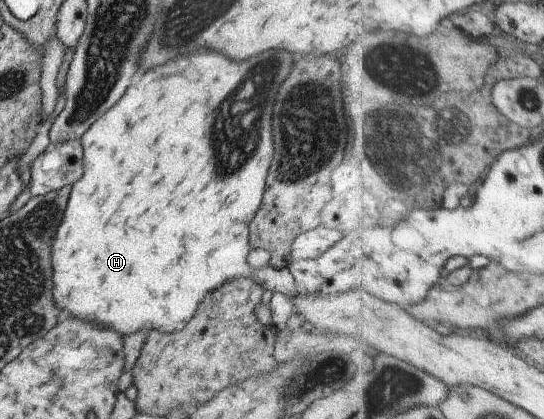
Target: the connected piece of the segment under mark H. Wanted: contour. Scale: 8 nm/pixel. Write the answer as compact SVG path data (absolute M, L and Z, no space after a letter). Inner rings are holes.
M270 50L270 52L268 52L268 54L262 54L262 56L258 56L258 58L254 58L254 60L250 60L250 62L240 62L240 64L234 64L234 62L230 62L230 60L228 60L228 58L226 58L226 56L222 56L222 54L212 54L212 52L196 52L196 54L190 54L190 56L184 56L184 58L180 58L180 60L176 60L176 62L172 62L172 64L168 64L168 66L164 66L164 68L156 68L156 70L152 70L152 72L146 72L146 74L144 74L144 76L142 76L142 78L140 78L140 82L134 82L134 84L132 84L132 86L130 86L130 88L128 88L128 90L126 90L126 94L124 94L124 96L122 96L122 98L120 98L120 100L118 100L118 104L114 104L114 108L110 108L110 110L109 110L109 111L106 111L106 112L105 112L105 113L104 113L104 116L101 116L101 117L100 117L100 118L99 118L99 119L98 119L98 120L97 120L97 121L96 121L96 122L95 122L95 123L94 123L94 124L93 124L93 125L92 125L92 126L90 126L90 128L88 128L88 130L86 130L86 132L85 132L85 133L84 133L84 134L83 134L83 135L82 135L82 136L81 136L81 145L82 145L82 148L83 148L83 173L82 173L82 176L81 176L81 177L80 177L80 178L79 178L79 179L78 179L78 180L77 180L77 181L76 181L76 182L75 182L75 183L74 183L74 184L73 184L73 185L71 185L71 193L70 193L70 194L69 194L69 199L68 199L68 202L67 202L67 207L66 207L66 208L65 208L65 211L64 211L64 212L63 212L63 216L64 216L64 218L62 218L62 224L60 224L60 226L58 226L58 232L56 232L56 234L54 234L54 240L52 240L52 250L50 250L50 252L52 252L52 256L50 256L50 262L52 262L52 272L54 272L54 274L52 274L52 282L54 282L54 292L52 292L52 294L54 294L54 302L56 302L56 306L58 306L58 308L60 308L60 310L68 310L68 312L70 312L70 314L72 314L72 316L74 316L74 318L78 318L78 320L86 320L86 322L92 322L92 324L93 324L93 325L95 325L95 326L96 326L96 327L102 327L102 328L103 328L103 329L110 329L110 330L111 330L111 331L116 331L116 332L117 332L117 333L119 333L119 334L120 334L120 335L121 335L121 336L122 336L122 338L123 338L123 337L125 337L125 336L126 336L126 335L133 335L133 334L134 334L134 333L137 333L137 332L138 332L138 331L145 331L145 332L146 332L146 334L149 334L149 333L150 333L150 332L151 332L151 331L160 331L160 332L161 332L161 333L168 333L168 334L173 334L173 335L176 335L176 334L178 334L178 332L179 332L179 330L182 330L182 329L183 329L183 328L184 328L184 327L185 327L185 326L186 326L186 324L188 324L188 322L190 322L190 320L192 320L192 317L193 317L193 316L194 316L194 315L195 315L195 314L196 314L196 313L197 313L197 310L198 310L198 309L199 309L199 308L200 308L200 307L201 307L201 304L202 304L202 301L203 301L203 300L204 300L204 299L205 299L205 298L206 298L206 297L207 297L207 296L208 296L208 295L209 295L209 294L210 294L210 293L211 293L211 292L214 292L214 291L217 291L217 290L218 290L218 289L219 289L219 288L220 288L220 287L224 287L224 286L225 286L225 284L226 284L226 283L229 283L229 282L232 282L232 281L233 281L233 280L236 280L236 279L237 279L237 278L240 278L240 277L244 277L244 278L249 278L249 279L250 279L250 278L251 278L251 277L252 277L252 278L254 278L254 276L255 276L255 274L260 274L260 268L255 268L255 267L253 267L253 266L251 266L251 265L250 265L250 264L249 264L249 263L248 263L248 262L247 262L247 261L246 261L246 256L248 256L248 253L249 253L249 252L250 252L250 250L251 250L251 248L250 248L250 243L249 243L249 240L250 240L250 229L249 229L249 224L250 224L250 223L251 223L251 222L252 222L252 219L253 219L253 218L254 218L254 216L256 216L256 215L257 215L257 212L258 212L258 208L260 208L260 207L261 207L261 204L262 204L262 201L263 201L263 196L264 196L264 193L265 193L265 190L266 190L266 176L268 176L268 171L269 171L269 168L270 168L270 162L272 162L272 152L274 152L274 144L272 144L272 132L270 132L270 128L272 128L272 118L270 118L270 116L272 116L272 108L274 108L274 92L278 92L278 84L282 84L282 80L284 80L284 78L286 78L286 76L288 76L288 72L290 72L290 68L292 68L292 62L294 62L294 58L292 58L292 56L290 56L290 54L288 54L288 52L286 52L286 50ZM238 84L242 84L242 86L240 86L240 96L242 96L242 100L246 100L246 102L248 102L248 104L238 104Z

